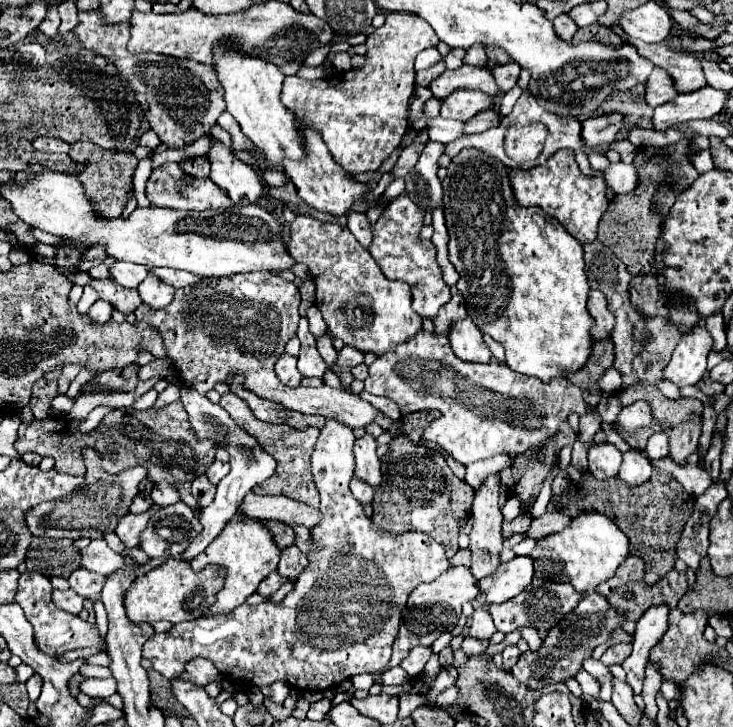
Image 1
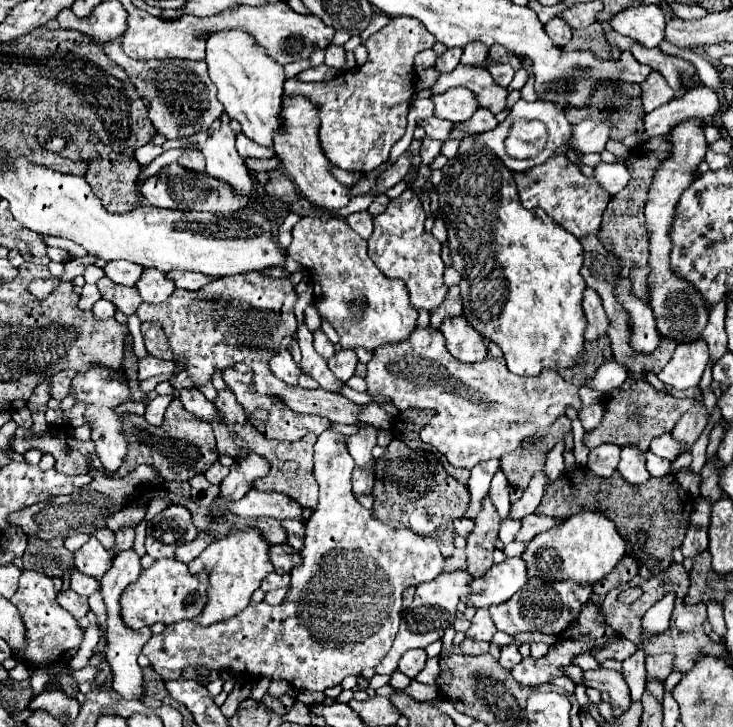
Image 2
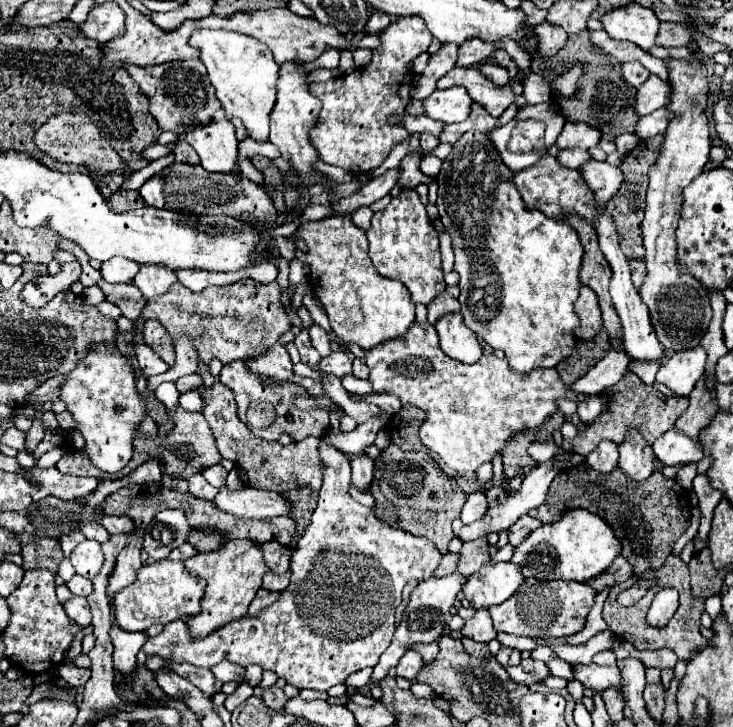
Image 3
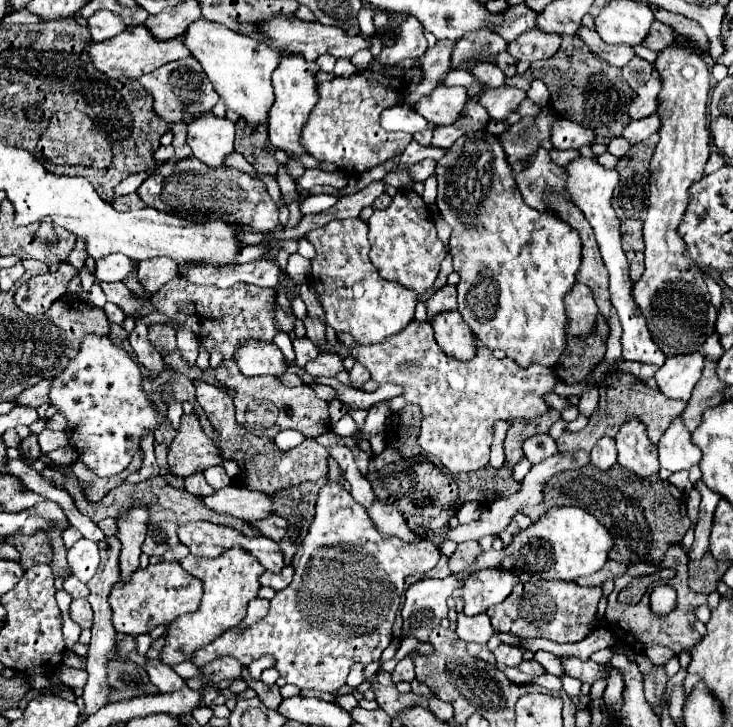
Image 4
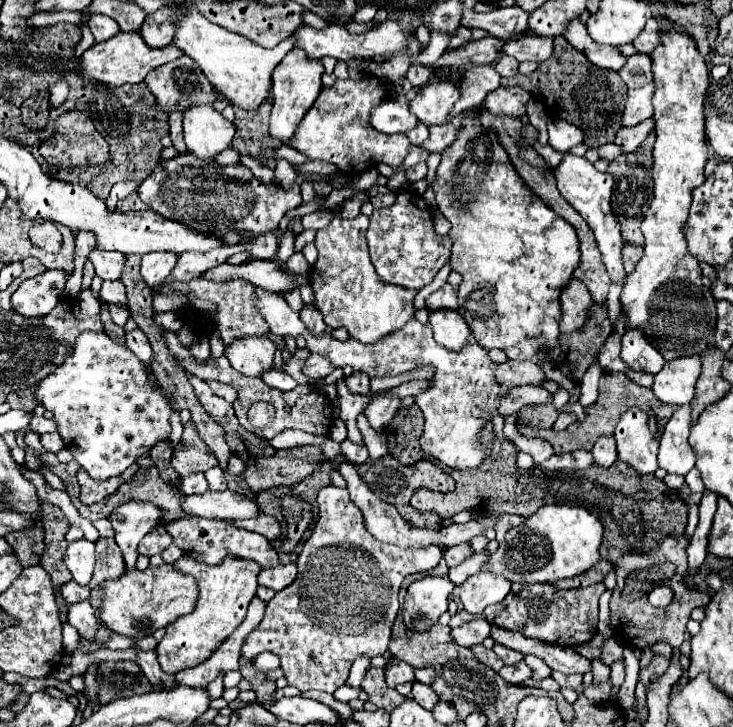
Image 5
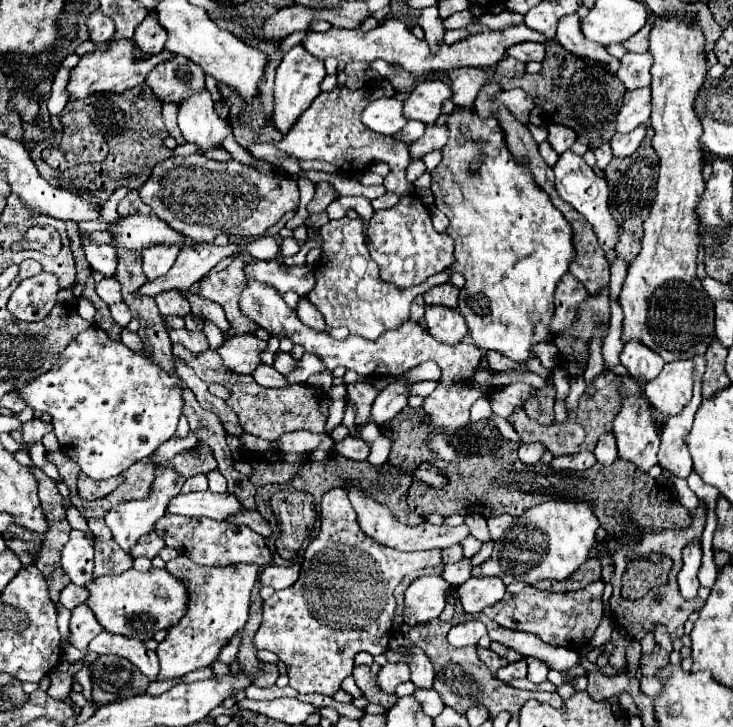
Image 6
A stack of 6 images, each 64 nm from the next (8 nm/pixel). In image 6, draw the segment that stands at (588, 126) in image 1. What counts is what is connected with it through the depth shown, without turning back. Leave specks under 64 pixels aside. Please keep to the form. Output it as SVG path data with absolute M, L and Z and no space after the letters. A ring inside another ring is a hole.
M550 124L548 130L550 130L548 142L550 142L550 146L552 146L552 150L556 154L562 154L564 150L568 150L576 142L574 130L570 130L570 128L562 126L562 124Z

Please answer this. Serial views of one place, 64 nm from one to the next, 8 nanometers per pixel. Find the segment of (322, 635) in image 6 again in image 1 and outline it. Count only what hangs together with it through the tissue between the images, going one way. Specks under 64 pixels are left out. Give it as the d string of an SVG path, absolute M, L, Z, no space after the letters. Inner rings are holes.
M328 418L312 452L314 484L320 490L320 522L310 528L312 548L306 552L310 566L294 580L294 590L280 602L262 602L256 606L242 604L232 614L206 616L190 622L174 624L168 632L154 634L143 646L142 656L152 662L152 668L172 680L182 674L192 658L210 660L222 674L232 680L242 680L246 688L268 686L276 680L290 684L296 690L328 690L356 674L378 674L388 664L392 642L398 634L400 614L408 594L420 584L438 578L450 568L444 548L422 532L392 534L376 528L364 514L362 504L352 496L348 484L354 474L354 434L346 424Z

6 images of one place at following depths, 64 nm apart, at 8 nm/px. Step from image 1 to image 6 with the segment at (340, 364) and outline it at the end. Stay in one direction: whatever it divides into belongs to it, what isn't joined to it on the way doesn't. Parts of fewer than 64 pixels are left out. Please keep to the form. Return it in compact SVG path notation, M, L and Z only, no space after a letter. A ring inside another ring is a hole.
M304 354L304 356L296 362L294 370L292 370L290 374L286 374L286 380L288 380L290 384L304 384L304 382L308 380L308 376L318 374L318 372L322 372L322 370L324 370L324 366L322 366L322 362L320 362L314 354Z

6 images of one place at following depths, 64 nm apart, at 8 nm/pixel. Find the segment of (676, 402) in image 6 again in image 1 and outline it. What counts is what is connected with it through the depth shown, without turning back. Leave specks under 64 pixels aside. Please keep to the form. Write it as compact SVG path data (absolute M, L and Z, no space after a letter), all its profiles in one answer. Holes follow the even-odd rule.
M698 326L692 332L684 334L668 366L664 368L664 378L678 388L698 384L706 372L706 358L710 350L712 336L706 332L706 328Z

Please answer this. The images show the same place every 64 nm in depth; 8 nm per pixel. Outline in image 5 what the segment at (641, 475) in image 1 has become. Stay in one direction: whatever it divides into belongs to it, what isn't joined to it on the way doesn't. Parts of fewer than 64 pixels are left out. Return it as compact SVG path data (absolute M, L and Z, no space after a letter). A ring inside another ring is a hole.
M630 408L614 428L618 458L640 474L652 474L658 468L658 440L648 428L648 414Z

